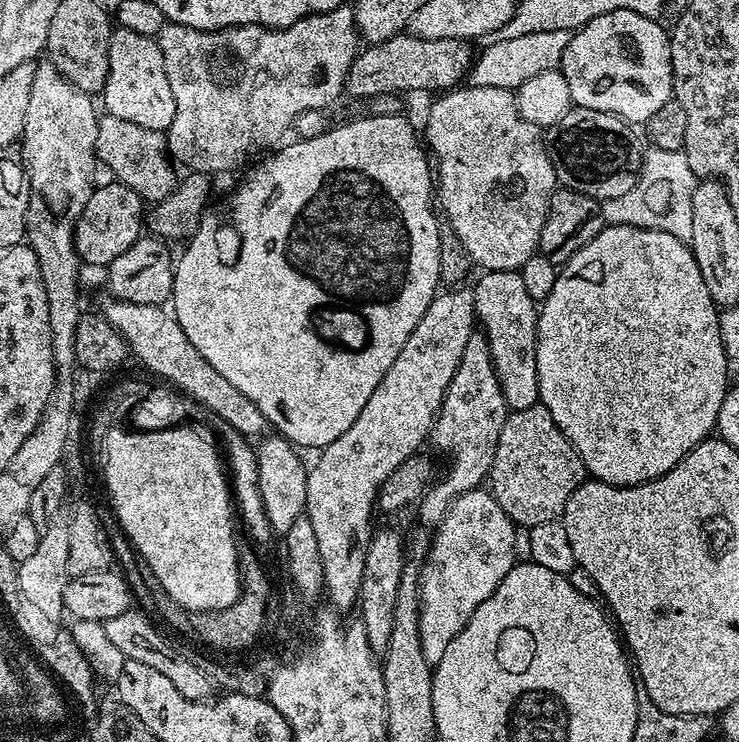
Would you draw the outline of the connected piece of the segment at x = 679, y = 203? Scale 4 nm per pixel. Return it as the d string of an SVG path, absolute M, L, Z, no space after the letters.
M647 149L640 165L640 176L626 194L601 203L605 225L638 226L646 230L662 230L662 234L674 234L674 238L691 241L694 234L693 203L698 178L690 170L690 162L683 150Z

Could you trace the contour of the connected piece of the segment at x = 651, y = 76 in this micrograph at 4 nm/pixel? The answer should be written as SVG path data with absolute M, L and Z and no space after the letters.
M610 10L610 14L598 14L590 22L586 22L581 28L575 29L570 38L570 44L566 52L562 55L558 71L566 78L566 83L570 86L573 105L577 108L589 108L595 112L609 112L611 116L619 116L620 119L628 121L633 126L647 125L650 114L655 114L666 102L673 99L672 94L672 59L670 58L670 36L663 28L660 20L642 18L642 14L634 14L634 10Z

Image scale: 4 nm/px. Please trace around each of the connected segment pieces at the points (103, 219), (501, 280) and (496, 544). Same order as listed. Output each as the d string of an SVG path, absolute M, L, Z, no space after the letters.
M119 182L93 187L90 198L76 219L76 255L85 265L107 266L118 258L142 235L142 221L146 216L146 204L139 194Z
M519 271L515 272L489 272L477 284L474 284L474 306L476 307L475 319L482 327L482 335L488 340L490 346L490 358L494 362L494 370L498 382L502 386L504 401L508 403L511 411L526 410L534 406L540 399L538 390L538 362L536 361L536 317L538 304L530 298L526 285L522 283Z
M483 487L462 494L448 507L448 514L435 529L430 540L428 555L420 569L420 637L422 650L426 654L426 662L436 665L450 642L470 622L474 610L498 590L502 578L510 574L512 565L517 563L515 556L515 532L517 525L498 506L491 491Z

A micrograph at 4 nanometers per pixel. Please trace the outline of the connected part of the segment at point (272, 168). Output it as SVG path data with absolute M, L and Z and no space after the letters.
M368 114L365 117L365 120L352 120L337 128L336 125L329 127L321 136L309 140L297 139L296 144L285 143L276 150L281 152L273 151L268 154L273 156L265 155L265 160L237 186L225 216L223 210L216 206L209 207L205 212L195 234L183 245L184 253L181 256L179 253L172 273L170 308L176 313L176 321L182 326L186 338L194 342L194 350L198 350L198 354L202 354L202 358L206 358L206 362L210 362L210 366L214 366L214 370L230 382L230 386L238 386L238 390L242 390L242 394L246 394L246 398L262 410L265 421L271 427L273 424L279 435L301 449L324 448L334 442L334 438L342 438L342 434L354 426L354 418L362 414L362 406L366 406L386 370L394 366L398 350L406 346L406 338L410 338L414 326L422 322L426 306L430 306L441 287L438 270L440 224L434 211L434 172L428 169L429 157L422 147L421 137L420 140L416 137L411 122L403 120L403 115Z

